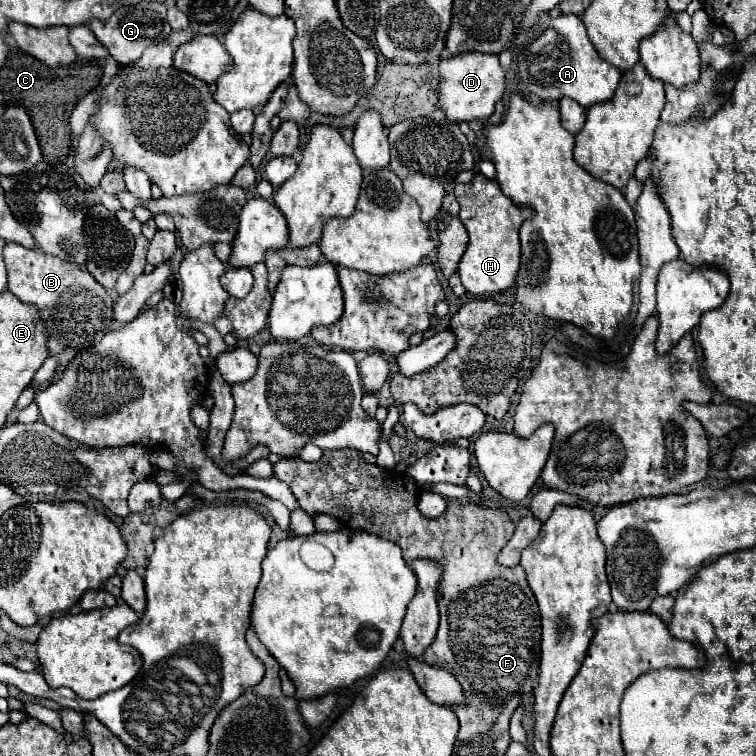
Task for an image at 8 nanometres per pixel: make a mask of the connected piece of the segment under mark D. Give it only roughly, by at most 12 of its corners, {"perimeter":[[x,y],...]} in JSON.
{"perimeter":[[496,54],[440,60],[436,108],[456,124],[504,96]]}

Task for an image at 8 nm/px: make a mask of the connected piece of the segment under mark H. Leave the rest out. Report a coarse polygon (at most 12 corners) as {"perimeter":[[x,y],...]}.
{"perimeter":[[496,180],[456,184],[470,242],[458,274],[474,296],[512,288],[518,230],[534,212]]}

